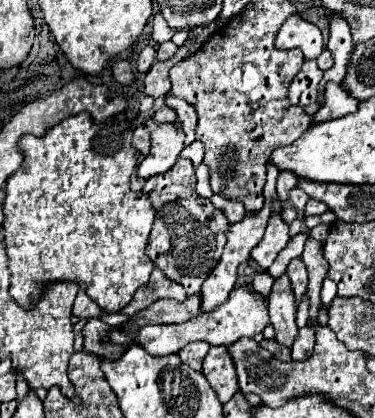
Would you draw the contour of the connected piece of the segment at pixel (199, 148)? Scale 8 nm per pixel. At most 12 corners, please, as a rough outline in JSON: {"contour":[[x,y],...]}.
{"contour":[[199,140],[183,148],[181,158],[195,166],[203,162],[203,144]]}

